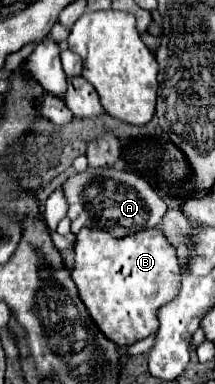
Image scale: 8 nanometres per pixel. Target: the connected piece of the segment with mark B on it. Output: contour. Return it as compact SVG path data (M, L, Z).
M85 227L77 233L71 277L99 329L107 339L125 347L155 333L155 327L159 327L157 309L177 295L181 267L175 249L157 229L115 239L105 231Z

